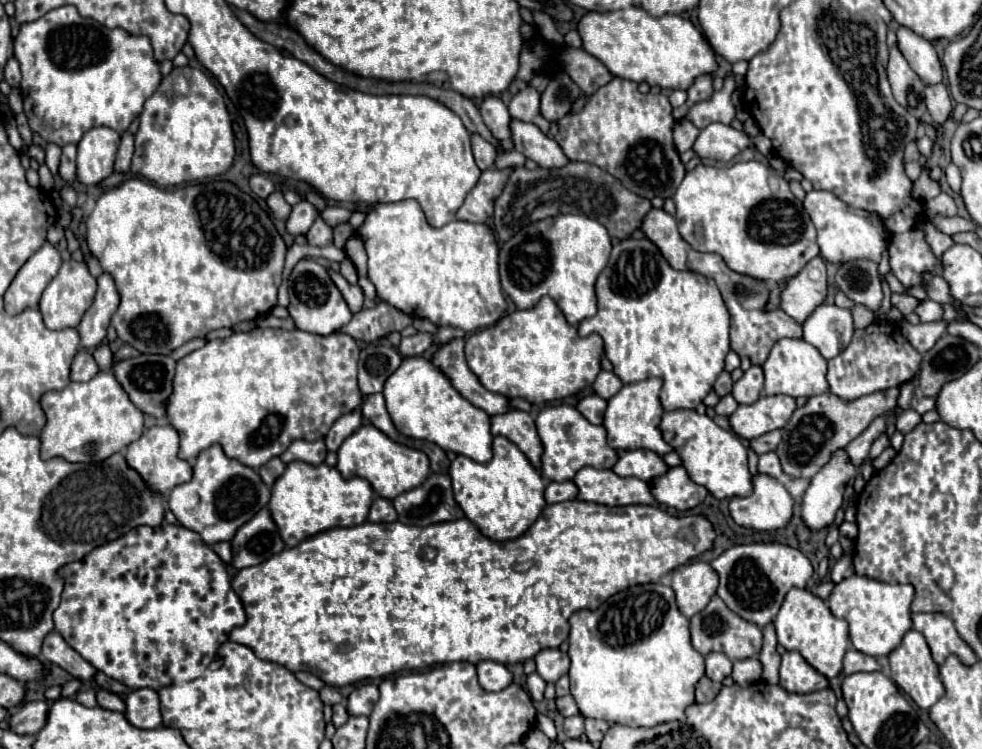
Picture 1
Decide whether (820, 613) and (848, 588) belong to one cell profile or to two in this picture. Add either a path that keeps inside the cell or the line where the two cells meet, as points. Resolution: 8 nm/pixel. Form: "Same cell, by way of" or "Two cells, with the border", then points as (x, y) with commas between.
Two cells, with the border (828, 602), (831, 613), (835, 617), (845, 619), (849, 624), (850, 646)

